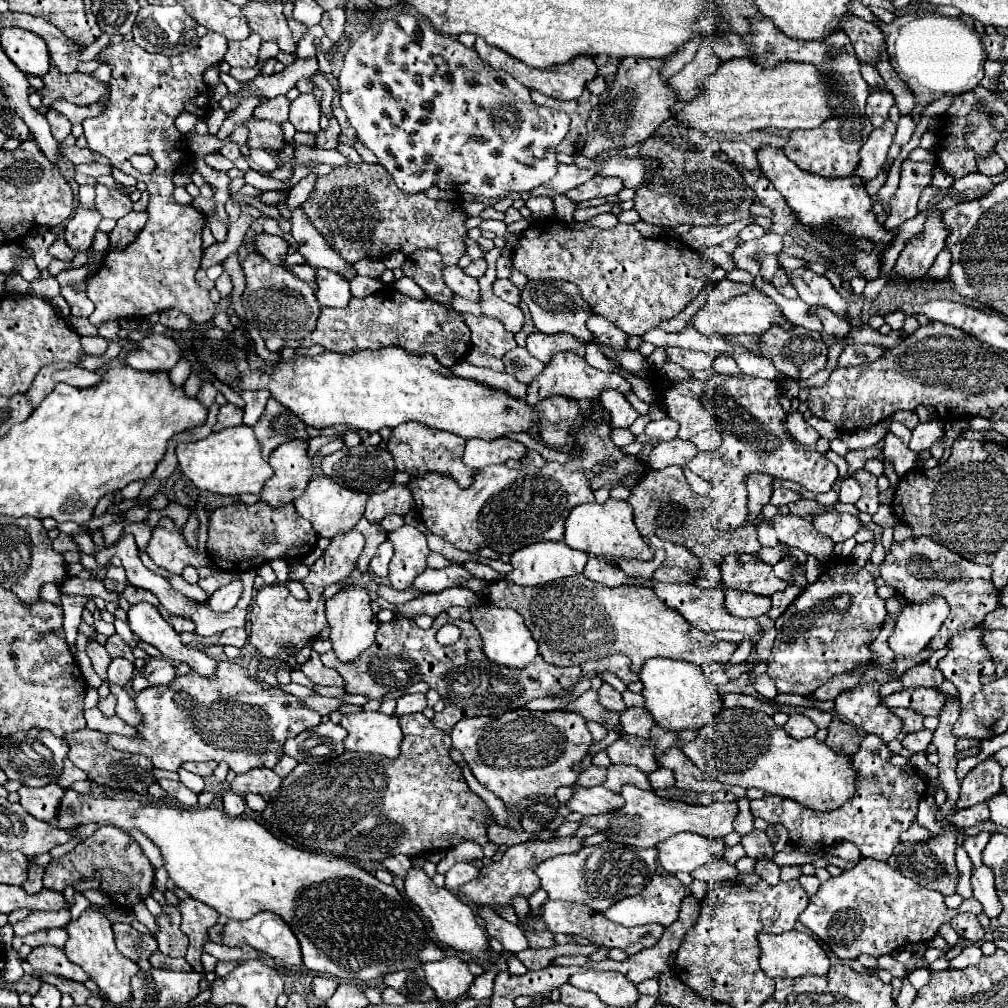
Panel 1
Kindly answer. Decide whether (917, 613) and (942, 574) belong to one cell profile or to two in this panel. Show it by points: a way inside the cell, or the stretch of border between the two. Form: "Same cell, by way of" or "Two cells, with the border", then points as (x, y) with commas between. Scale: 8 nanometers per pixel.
Two cells, with the border (908, 603), (927, 603), (931, 598), (941, 597), (949, 605), (948, 618), (937, 632), (937, 635), (929, 642), (926, 649)

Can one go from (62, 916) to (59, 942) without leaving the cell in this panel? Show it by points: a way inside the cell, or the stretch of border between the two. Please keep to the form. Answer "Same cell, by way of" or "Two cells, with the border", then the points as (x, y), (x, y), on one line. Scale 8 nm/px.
Two cells, with the border (23, 938), (27, 934), (39, 932), (39, 930), (50, 930), (53, 928), (65, 927)

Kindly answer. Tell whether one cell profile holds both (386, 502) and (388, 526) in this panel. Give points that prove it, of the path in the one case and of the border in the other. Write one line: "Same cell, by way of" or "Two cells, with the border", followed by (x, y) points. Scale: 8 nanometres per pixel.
Two cells, with the border (379, 523), (386, 516), (392, 514), (397, 514), (404, 517)

